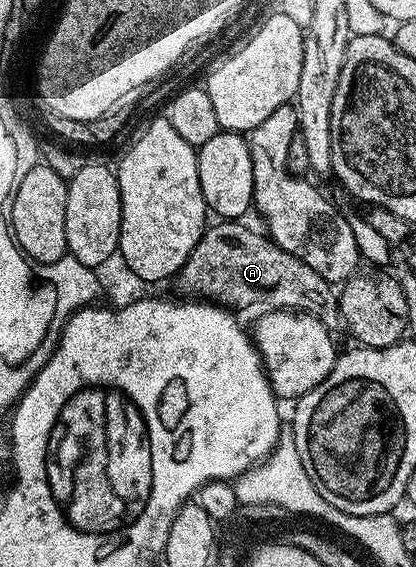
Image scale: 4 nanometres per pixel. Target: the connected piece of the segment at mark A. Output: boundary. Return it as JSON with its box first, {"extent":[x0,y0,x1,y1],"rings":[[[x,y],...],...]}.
{"extent":[176,220,342,328],"rings":[[[218,220],[207,225],[206,233],[176,275],[183,295],[193,296],[227,308],[258,306],[272,310],[296,310],[310,314],[320,324],[334,328],[342,322],[339,295],[320,272],[308,268],[304,260],[284,252],[265,233],[257,234],[238,220]]]}

